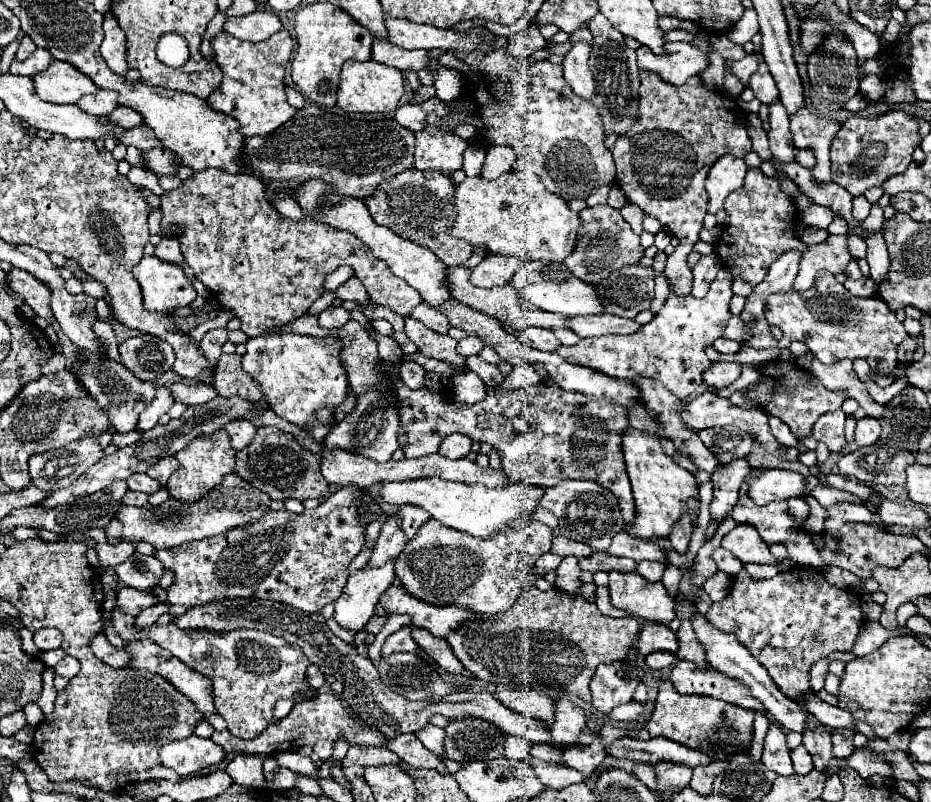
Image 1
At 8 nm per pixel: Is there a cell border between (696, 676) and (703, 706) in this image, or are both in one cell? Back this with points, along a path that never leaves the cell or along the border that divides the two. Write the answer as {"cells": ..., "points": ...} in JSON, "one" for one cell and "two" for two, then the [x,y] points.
{"cells":"two","points":[[670,680],[673,682],[674,688],[683,695],[695,694],[714,697],[715,699],[738,705],[743,709],[754,711],[754,714]]}

